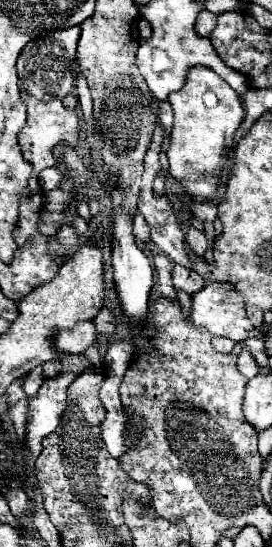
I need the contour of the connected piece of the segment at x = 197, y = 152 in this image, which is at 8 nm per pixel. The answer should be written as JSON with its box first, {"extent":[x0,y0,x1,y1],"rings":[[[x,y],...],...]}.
{"extent":[166,67,244,199],"rings":[[[194,67],[188,73],[186,85],[180,91],[176,91],[174,95],[170,95],[168,103],[172,105],[172,111],[174,111],[174,129],[170,133],[170,147],[166,151],[168,163],[170,163],[168,173],[172,177],[180,179],[192,195],[196,195],[200,199],[212,199],[212,197],[216,197],[216,191],[218,191],[218,173],[220,173],[220,169],[224,167],[224,163],[228,161],[228,155],[230,155],[232,137],[234,137],[236,129],[240,127],[242,119],[244,119],[242,99],[216,73],[212,73],[206,67]]]}

